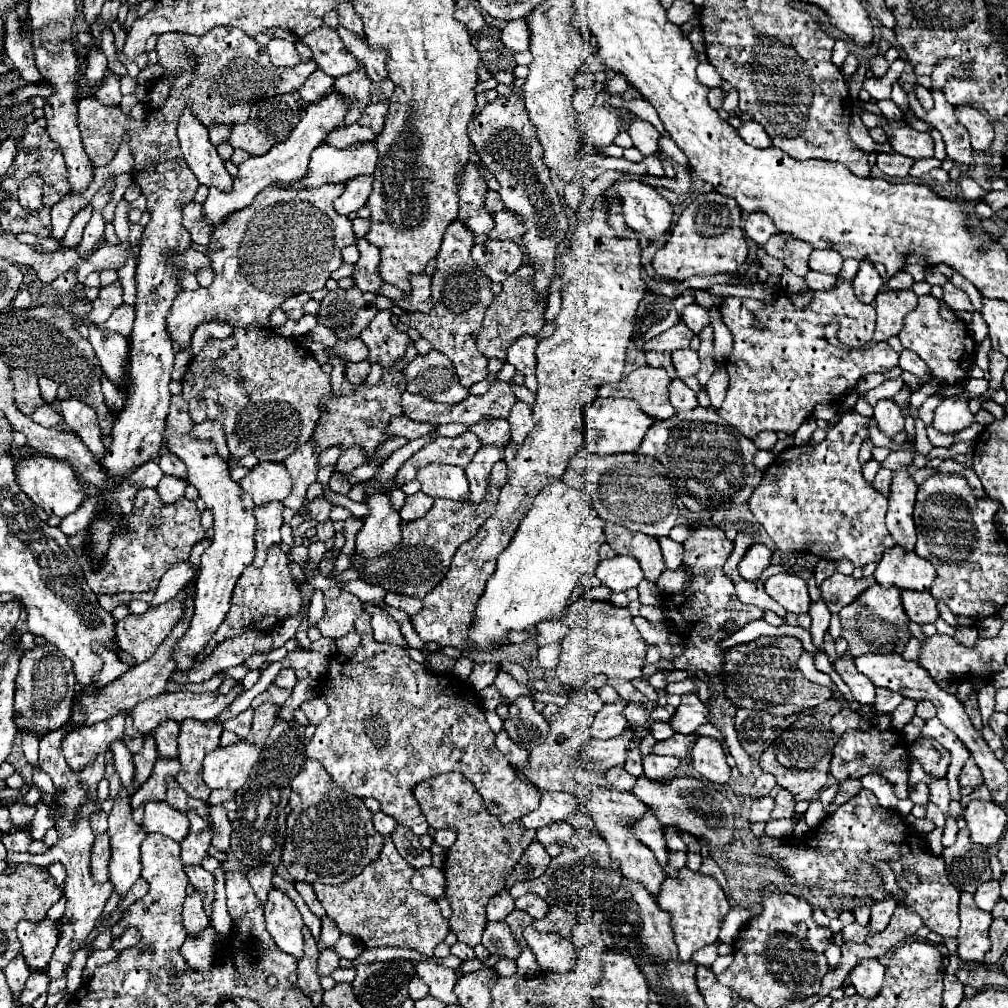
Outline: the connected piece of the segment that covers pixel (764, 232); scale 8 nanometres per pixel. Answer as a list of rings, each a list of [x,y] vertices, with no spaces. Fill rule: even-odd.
[[[753,212],[753,214],[749,214],[749,218],[745,222],[745,232],[757,244],[765,244],[777,230],[775,230],[775,224],[771,222],[771,218],[767,218],[767,214]]]

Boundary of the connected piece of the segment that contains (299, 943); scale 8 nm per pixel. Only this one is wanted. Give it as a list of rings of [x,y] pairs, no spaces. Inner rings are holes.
[[[273,886],[265,902],[267,932],[275,940],[277,948],[301,958],[303,956],[303,920],[295,902],[281,888]]]

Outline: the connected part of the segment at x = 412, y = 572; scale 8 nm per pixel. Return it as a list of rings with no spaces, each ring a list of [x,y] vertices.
[[[501,460],[493,466],[491,476],[489,476],[489,486],[487,494],[481,502],[471,504],[471,502],[453,502],[453,500],[435,500],[433,508],[427,512],[427,516],[415,520],[415,522],[405,522],[401,526],[403,542],[389,554],[385,554],[379,560],[363,560],[359,554],[353,554],[353,568],[361,570],[363,574],[369,576],[371,584],[379,584],[387,592],[399,592],[405,596],[413,598],[425,598],[427,592],[431,592],[447,574],[449,564],[461,546],[461,542],[471,540],[483,522],[495,512],[495,504],[499,498],[499,490],[507,480],[507,464]]]

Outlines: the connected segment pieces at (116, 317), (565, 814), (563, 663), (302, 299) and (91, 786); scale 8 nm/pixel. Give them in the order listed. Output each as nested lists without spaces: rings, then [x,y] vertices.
[[[121,304],[107,322],[99,324],[99,328],[103,330],[113,330],[113,332],[119,332],[121,336],[129,338],[131,336],[131,330],[133,330],[133,320],[135,320],[135,310],[133,306],[127,306],[127,304]]]
[[[541,792],[541,802],[539,808],[533,810],[531,814],[525,814],[521,820],[523,826],[527,828],[541,828],[551,822],[563,822],[569,820],[571,814],[577,810],[575,796],[569,792]]]
[[[585,596],[569,604],[567,614],[559,620],[569,628],[569,632],[561,640],[559,664],[555,670],[557,678],[563,684],[579,688],[589,678],[603,674],[607,676],[607,684],[613,686],[621,698],[635,704],[643,704],[647,708],[655,708],[657,702],[651,702],[633,686],[633,678],[639,678],[643,674],[643,668],[647,666],[645,664],[647,646],[631,620],[633,618],[627,608],[613,606],[611,602],[601,602]]]
[[[297,294],[297,296],[291,296],[291,298],[287,298],[287,302],[283,302],[283,306],[281,306],[281,310],[285,312],[285,316],[289,318],[289,320],[299,320],[301,316],[303,316],[303,304],[309,300],[311,296],[309,294]]]
[[[55,730],[49,732],[41,738],[39,742],[39,766],[53,778],[55,788],[57,788],[57,804],[61,808],[61,818],[55,822],[55,828],[59,832],[59,840],[53,848],[49,848],[43,856],[53,860],[59,860],[67,868],[67,884],[65,884],[65,898],[67,898],[67,908],[65,908],[65,920],[63,930],[59,936],[59,944],[53,952],[53,958],[49,962],[47,974],[49,974],[49,988],[47,994],[59,992],[65,988],[65,968],[73,958],[73,952],[83,946],[87,940],[89,932],[95,928],[103,906],[107,898],[111,896],[111,882],[105,884],[95,884],[91,878],[91,846],[95,842],[95,832],[91,828],[91,816],[99,812],[97,808],[97,786],[105,778],[105,754],[99,754],[95,762],[89,762],[83,770],[71,770],[71,766],[65,762],[61,742],[69,734],[69,730]]]

